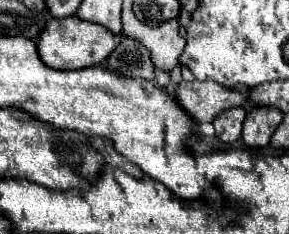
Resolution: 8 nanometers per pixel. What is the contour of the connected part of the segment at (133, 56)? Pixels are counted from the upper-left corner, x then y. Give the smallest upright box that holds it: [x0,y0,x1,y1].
[105,37,155,81]

